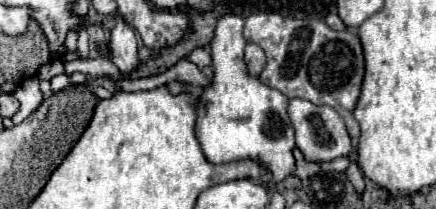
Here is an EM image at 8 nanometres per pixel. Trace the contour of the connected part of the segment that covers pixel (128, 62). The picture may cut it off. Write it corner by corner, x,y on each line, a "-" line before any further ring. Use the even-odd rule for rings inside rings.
117,21
117,25
111,29
109,47
111,47
111,61
119,67
121,73
131,73
131,69
139,65
137,35
123,21

